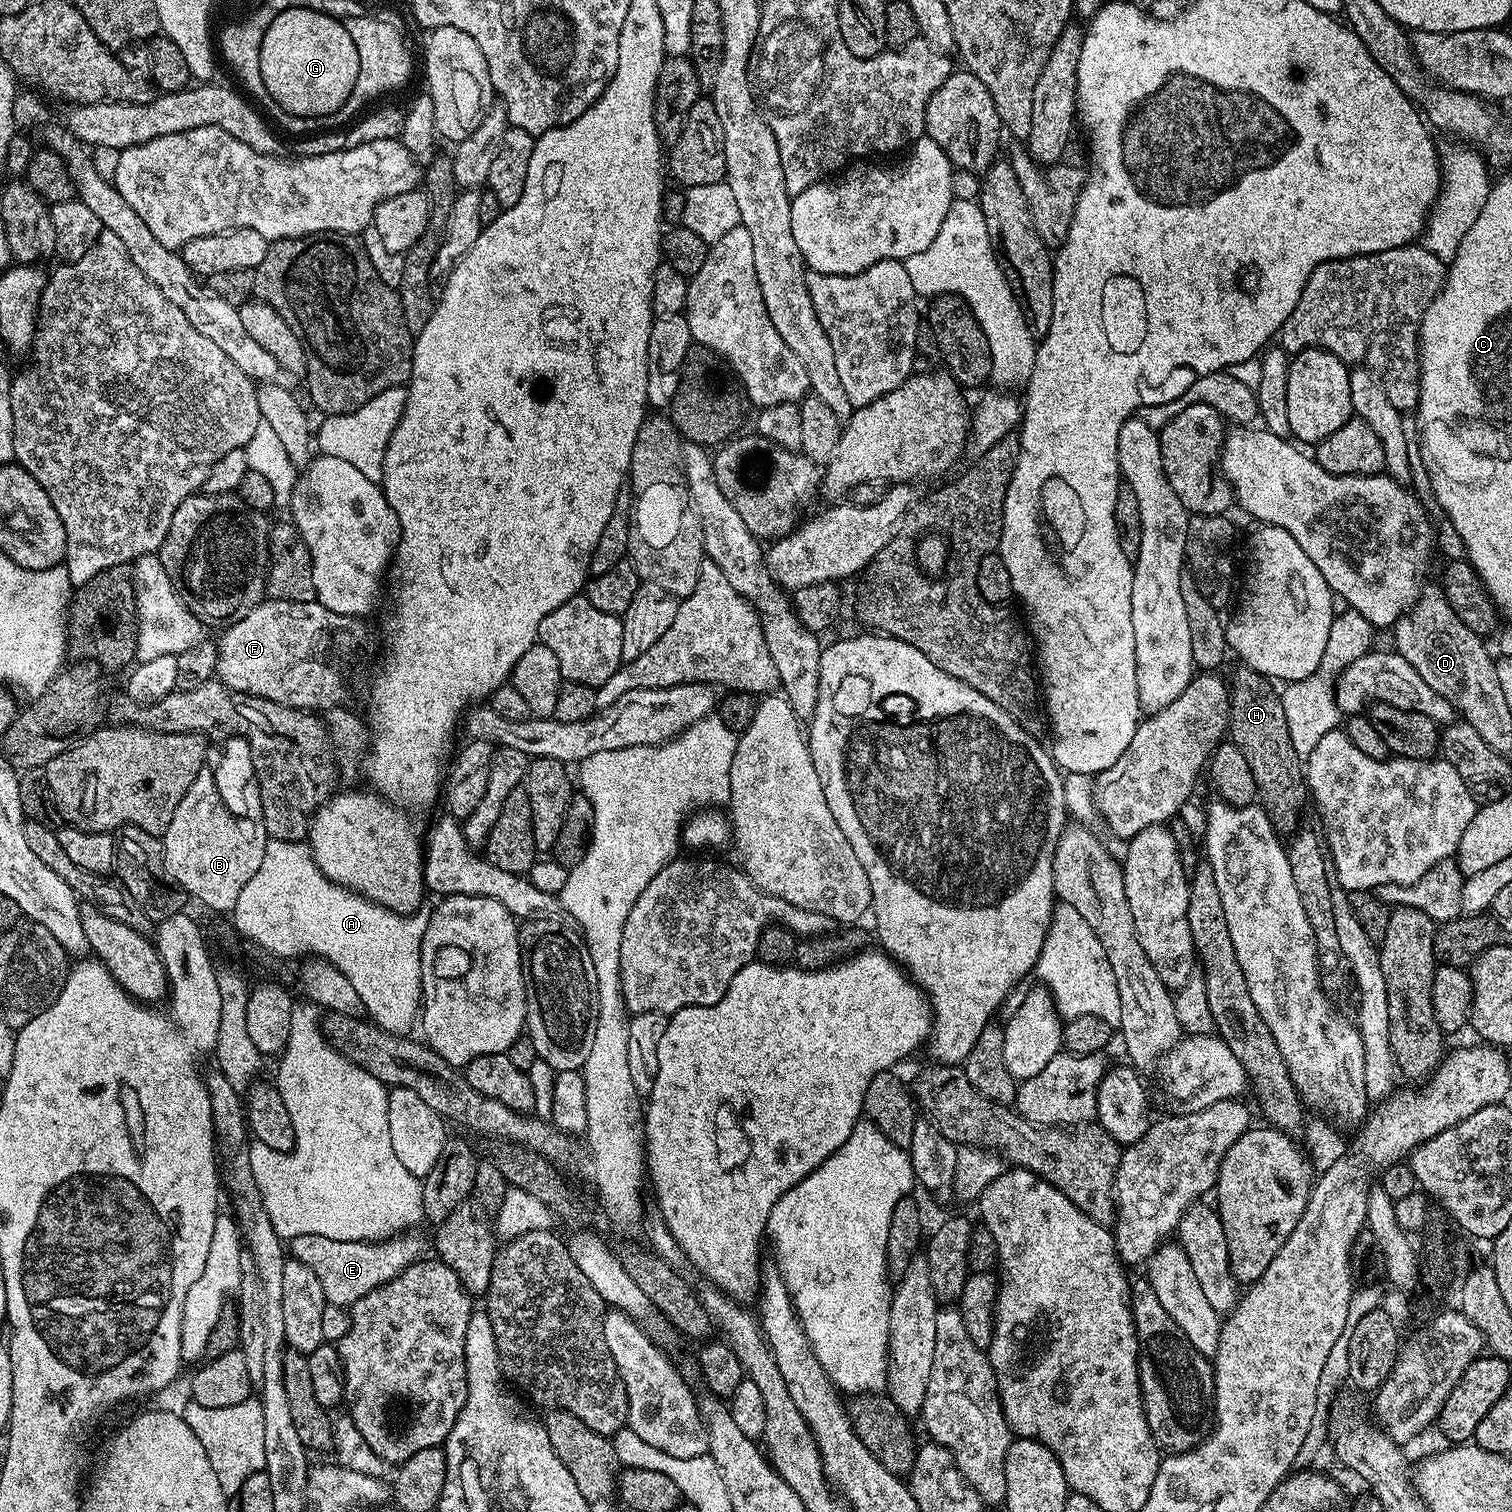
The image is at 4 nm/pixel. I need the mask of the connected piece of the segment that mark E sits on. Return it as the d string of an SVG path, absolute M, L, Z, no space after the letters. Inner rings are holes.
M302 1234L290 1241L290 1252L295 1259L310 1266L314 1274L318 1274L327 1303L348 1308L358 1302L358 1298L370 1294L370 1290L378 1290L383 1284L398 1278L406 1266L415 1264L425 1255L423 1242L412 1235L416 1234L397 1234L379 1242L342 1242L322 1234Z

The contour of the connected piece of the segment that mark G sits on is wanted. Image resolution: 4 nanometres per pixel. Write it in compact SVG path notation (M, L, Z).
M291 8L275 16L262 41L262 79L268 80L271 96L276 96L291 113L304 118L311 112L321 112L325 118L331 117L332 112L339 113L354 90L359 65L354 38L350 38L344 23L309 8Z

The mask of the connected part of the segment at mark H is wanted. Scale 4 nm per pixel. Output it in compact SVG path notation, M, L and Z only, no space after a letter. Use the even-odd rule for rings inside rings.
M1247 666L1230 677L1229 720L1227 735L1231 743L1246 754L1250 774L1254 774L1257 799L1267 810L1274 830L1282 838L1288 838L1300 826L1300 810L1308 802L1305 781L1305 765L1290 742L1290 726L1286 726L1286 710L1282 710L1281 693L1269 677Z

